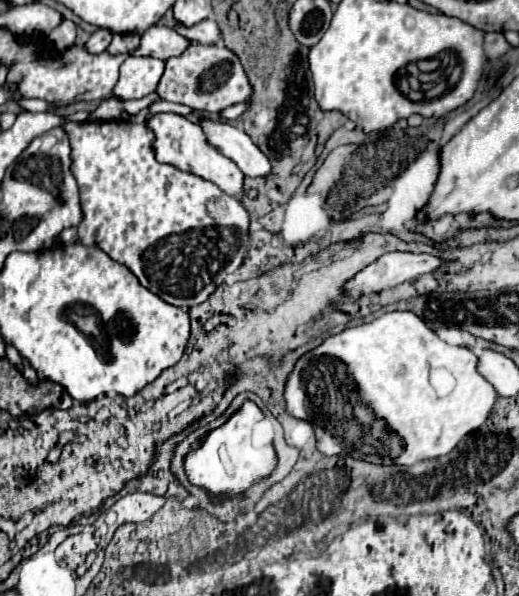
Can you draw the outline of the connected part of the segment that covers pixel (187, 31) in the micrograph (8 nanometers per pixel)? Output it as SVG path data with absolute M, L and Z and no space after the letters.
M206 18L202 22L198 22L194 28L182 28L176 26L176 30L190 42L198 42L198 44L216 44L222 40L222 32L218 28L218 24L212 18Z

